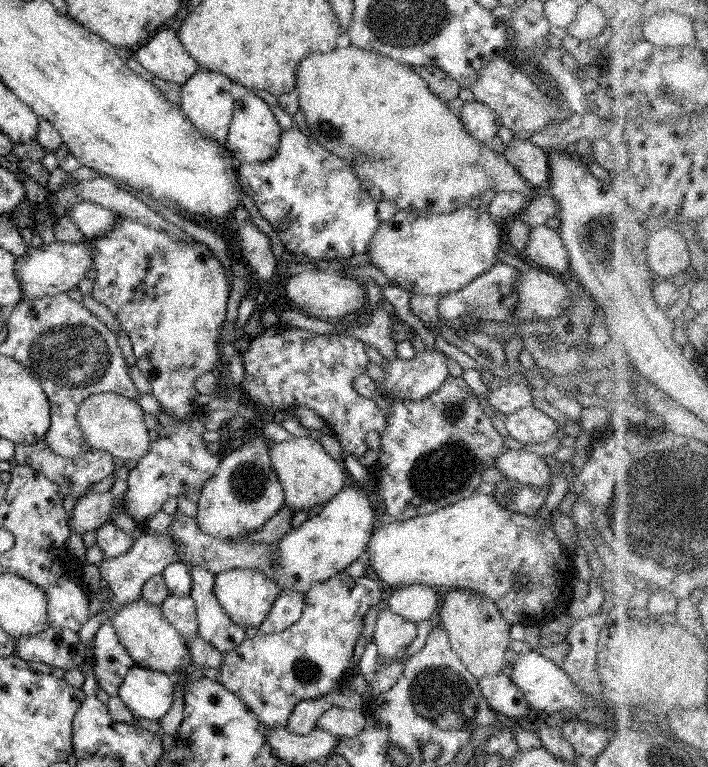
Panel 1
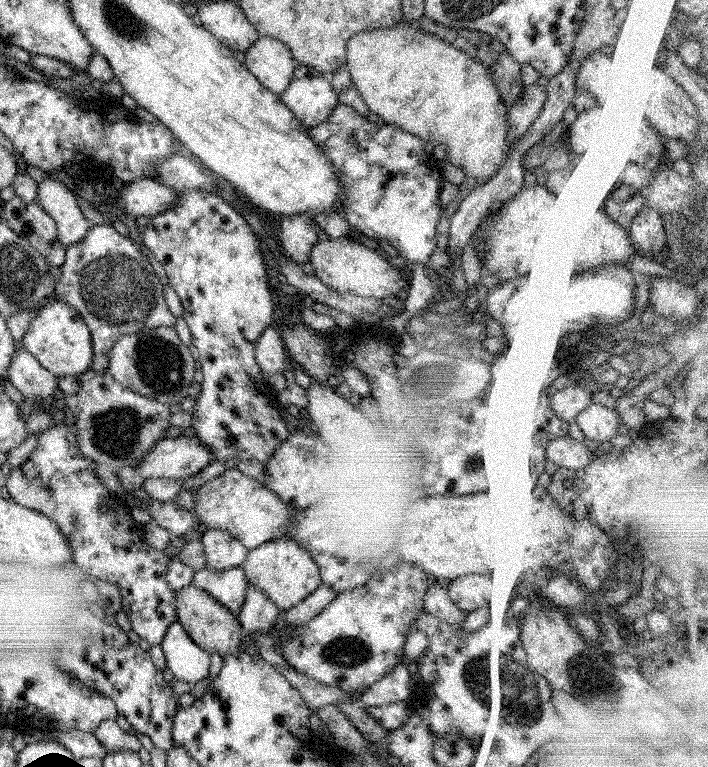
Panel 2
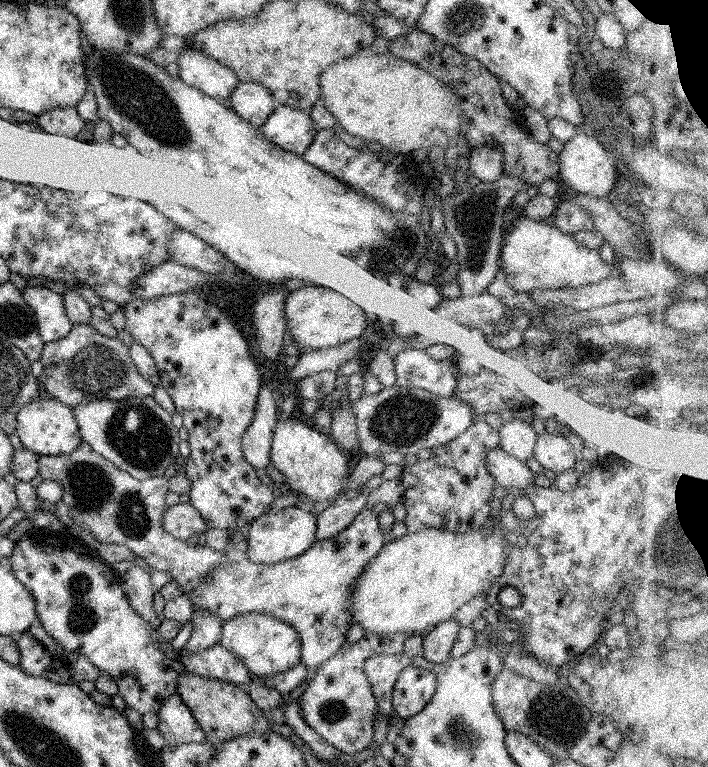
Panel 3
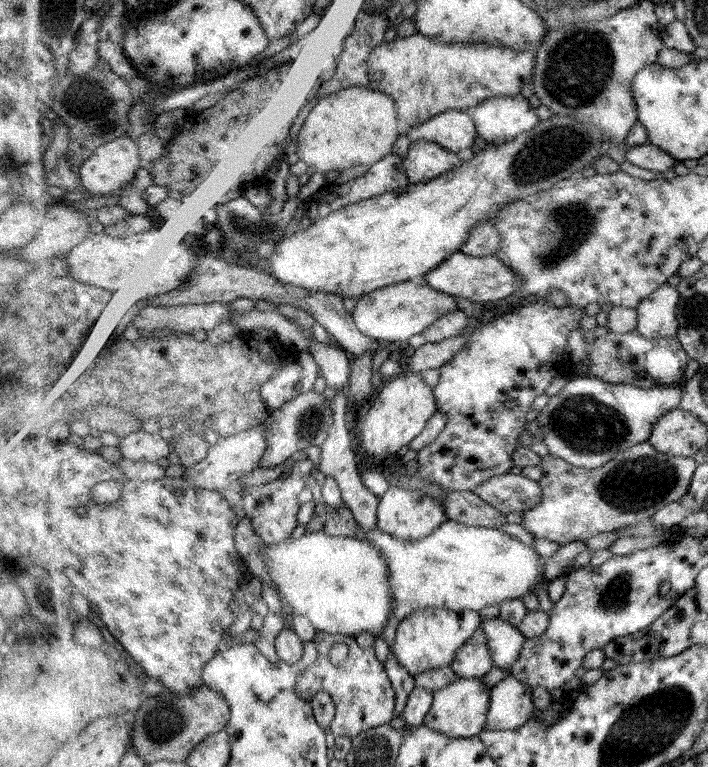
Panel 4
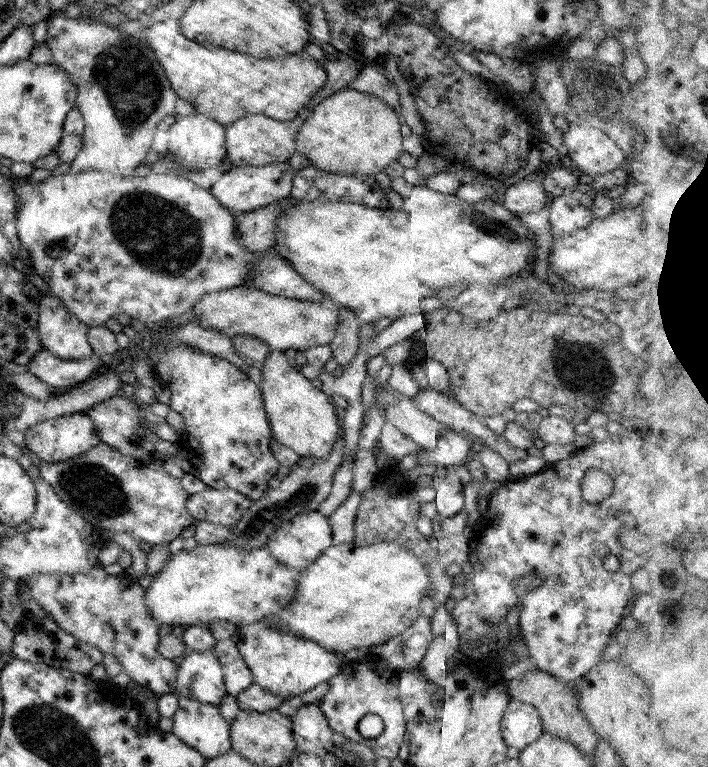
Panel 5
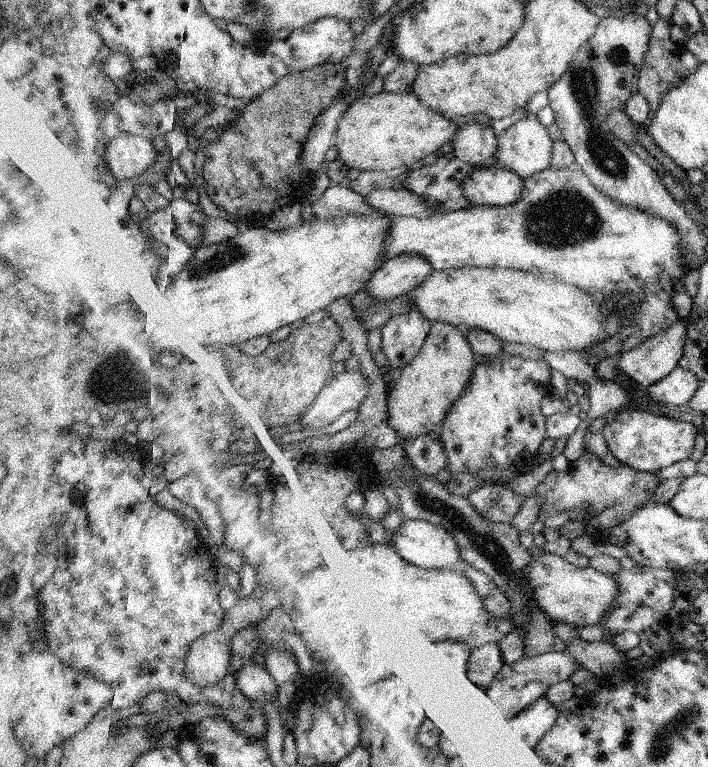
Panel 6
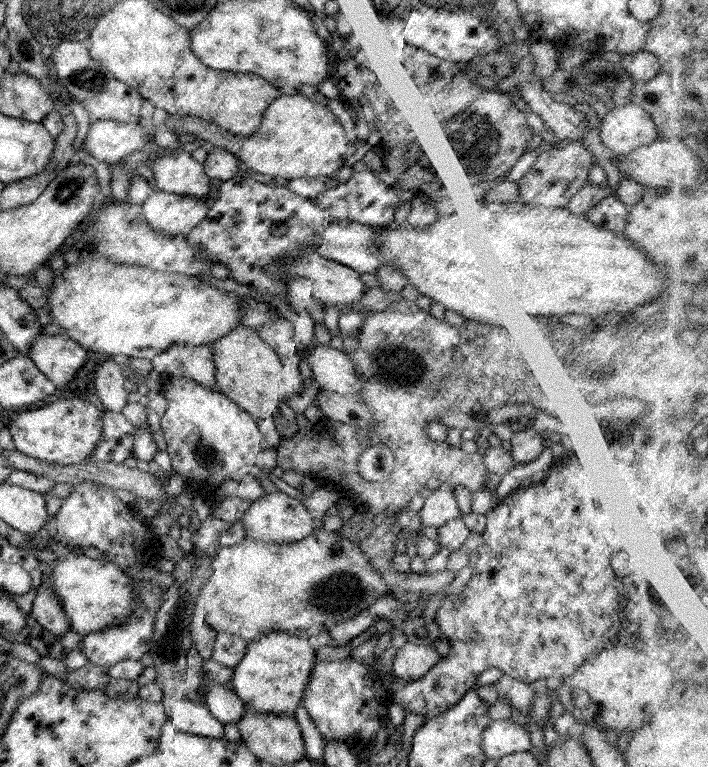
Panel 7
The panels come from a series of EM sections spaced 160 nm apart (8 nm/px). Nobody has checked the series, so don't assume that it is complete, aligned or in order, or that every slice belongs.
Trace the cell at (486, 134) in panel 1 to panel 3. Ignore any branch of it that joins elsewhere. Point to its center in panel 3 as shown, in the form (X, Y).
(487, 164)

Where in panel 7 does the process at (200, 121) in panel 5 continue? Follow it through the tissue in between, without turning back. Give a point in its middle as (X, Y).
(176, 173)

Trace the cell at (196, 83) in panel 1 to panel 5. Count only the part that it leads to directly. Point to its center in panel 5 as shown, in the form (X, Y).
(257, 140)

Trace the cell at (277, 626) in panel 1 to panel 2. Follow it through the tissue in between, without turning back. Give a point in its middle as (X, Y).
(304, 610)

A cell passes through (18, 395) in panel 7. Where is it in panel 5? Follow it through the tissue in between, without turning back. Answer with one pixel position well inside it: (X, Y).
(59, 374)

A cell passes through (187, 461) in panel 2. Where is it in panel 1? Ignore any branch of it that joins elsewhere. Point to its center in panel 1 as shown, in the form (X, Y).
(89, 513)

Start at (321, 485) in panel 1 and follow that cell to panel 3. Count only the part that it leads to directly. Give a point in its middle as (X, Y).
(314, 467)

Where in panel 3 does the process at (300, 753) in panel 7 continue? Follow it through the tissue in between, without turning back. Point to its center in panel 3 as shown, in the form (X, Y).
(224, 710)

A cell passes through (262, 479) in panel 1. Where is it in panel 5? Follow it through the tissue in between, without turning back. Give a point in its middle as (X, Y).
(297, 544)

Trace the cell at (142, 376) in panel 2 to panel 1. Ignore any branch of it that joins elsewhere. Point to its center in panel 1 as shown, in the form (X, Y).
(111, 422)

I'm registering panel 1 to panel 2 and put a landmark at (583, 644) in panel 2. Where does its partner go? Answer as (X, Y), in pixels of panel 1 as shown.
(513, 641)

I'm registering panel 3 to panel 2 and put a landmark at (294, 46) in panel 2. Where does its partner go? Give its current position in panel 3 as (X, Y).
(273, 81)

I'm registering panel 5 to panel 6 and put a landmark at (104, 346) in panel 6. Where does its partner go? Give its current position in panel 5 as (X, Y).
(610, 348)

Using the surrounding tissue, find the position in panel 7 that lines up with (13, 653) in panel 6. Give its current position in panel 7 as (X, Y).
(653, 657)

